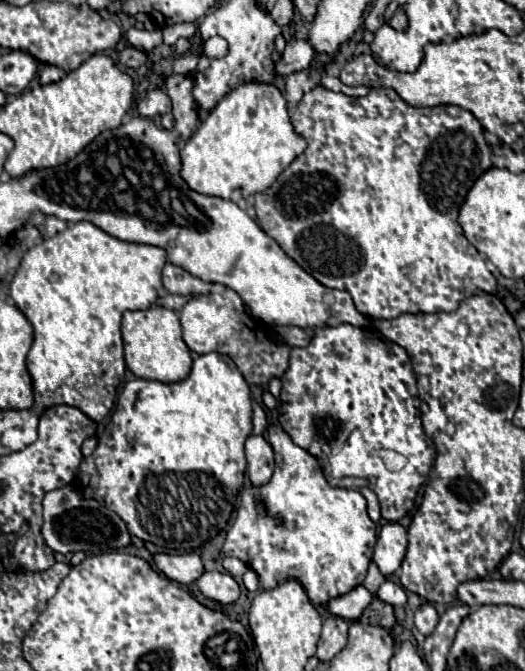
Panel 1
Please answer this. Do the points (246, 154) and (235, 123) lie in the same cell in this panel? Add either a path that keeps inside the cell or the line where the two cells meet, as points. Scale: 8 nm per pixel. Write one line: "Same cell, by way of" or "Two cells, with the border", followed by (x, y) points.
Same cell, by way of (233, 140)

